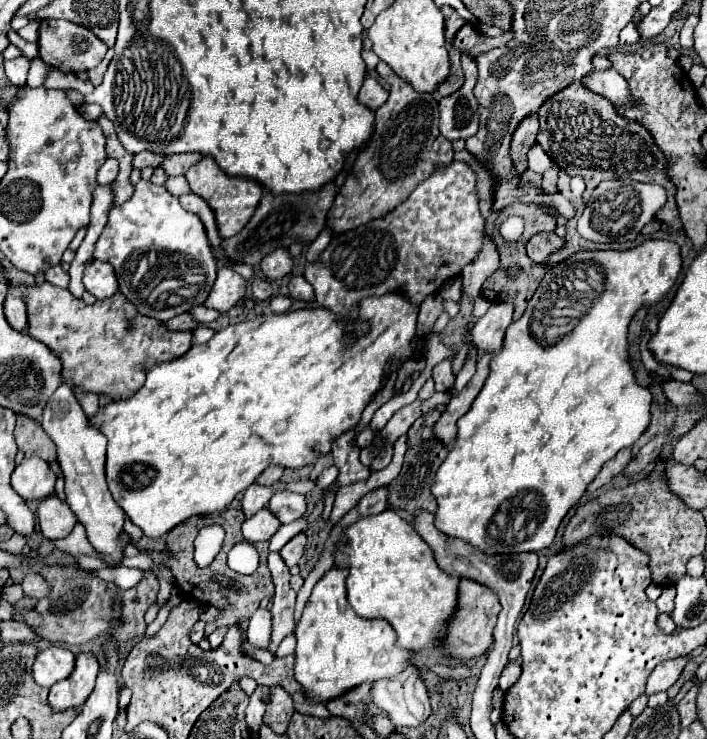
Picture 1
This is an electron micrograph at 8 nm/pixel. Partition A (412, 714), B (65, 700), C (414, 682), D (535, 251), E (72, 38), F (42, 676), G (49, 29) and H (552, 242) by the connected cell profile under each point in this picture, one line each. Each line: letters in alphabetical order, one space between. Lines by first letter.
A C
B
D H
E G
F

